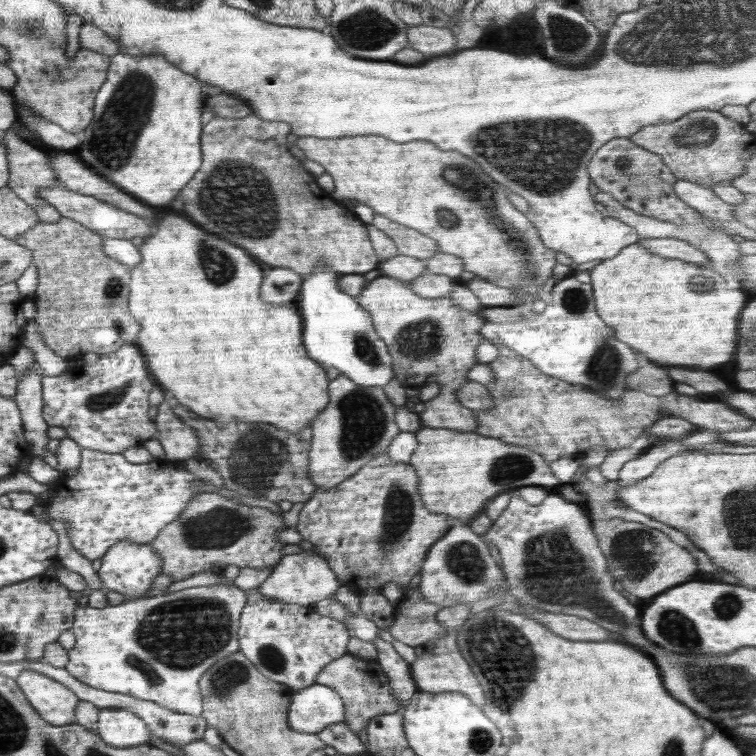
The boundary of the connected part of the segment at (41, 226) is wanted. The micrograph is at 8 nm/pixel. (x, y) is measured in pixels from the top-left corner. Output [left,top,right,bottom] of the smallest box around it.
[15,217,140,359]

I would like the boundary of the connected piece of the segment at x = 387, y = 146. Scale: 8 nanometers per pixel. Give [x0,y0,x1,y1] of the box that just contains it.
[296,135,558,306]

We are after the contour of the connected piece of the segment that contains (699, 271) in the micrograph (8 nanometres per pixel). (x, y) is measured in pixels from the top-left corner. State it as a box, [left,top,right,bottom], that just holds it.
[590,243,746,368]

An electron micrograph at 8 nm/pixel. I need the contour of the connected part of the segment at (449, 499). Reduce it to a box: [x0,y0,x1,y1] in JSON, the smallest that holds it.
[395,404,563,536]

